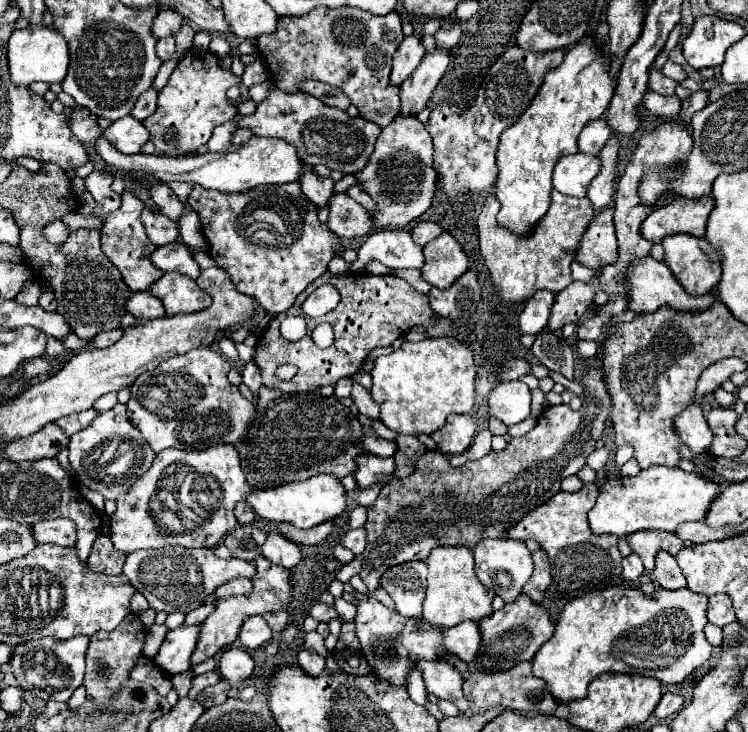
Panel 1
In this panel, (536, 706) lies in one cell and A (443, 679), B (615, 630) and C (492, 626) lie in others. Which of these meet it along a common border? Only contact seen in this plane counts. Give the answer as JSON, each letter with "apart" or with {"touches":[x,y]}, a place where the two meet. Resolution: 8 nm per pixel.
{"A":{"touches":[463,693]},"B":{"touches":[546,683]},"C":{"touches":[503,670]}}

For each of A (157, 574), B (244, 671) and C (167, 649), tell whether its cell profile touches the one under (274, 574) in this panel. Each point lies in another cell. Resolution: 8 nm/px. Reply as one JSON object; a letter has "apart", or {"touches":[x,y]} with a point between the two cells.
{"A":{"touches":[255,570]},"B":{"touches":[222,650]},"C":{"touches":[195,645]}}

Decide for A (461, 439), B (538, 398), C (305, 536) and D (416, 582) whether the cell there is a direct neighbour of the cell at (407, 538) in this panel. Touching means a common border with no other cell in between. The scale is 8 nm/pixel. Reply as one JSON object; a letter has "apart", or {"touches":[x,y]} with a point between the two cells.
{"A":{"touches":[442,453]},"B":{"touches":[542,411]},"C":"apart","D":{"touches":[396,565]}}

